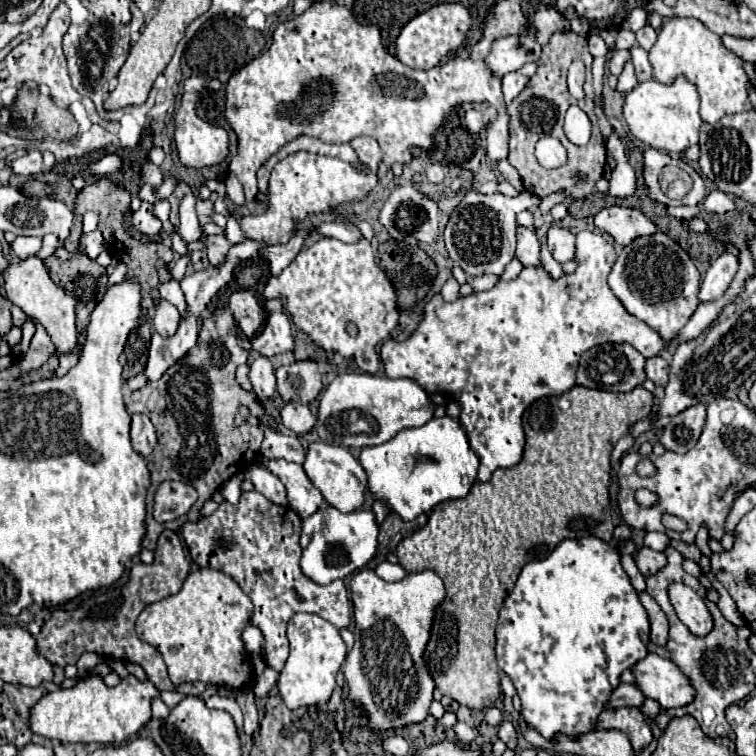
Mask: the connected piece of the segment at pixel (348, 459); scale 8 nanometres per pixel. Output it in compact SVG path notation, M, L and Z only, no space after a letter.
M313 442L309 444L305 452L303 470L309 476L311 484L323 494L323 498L335 506L341 512L355 512L363 506L363 498L367 492L367 474L359 460L353 458L353 454L343 446L333 446L325 442Z

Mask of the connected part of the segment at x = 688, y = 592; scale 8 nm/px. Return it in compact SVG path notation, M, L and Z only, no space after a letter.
M671 584L669 598L677 616L683 620L683 624L687 624L687 628L691 628L691 632L705 636L711 630L711 614L693 588L687 588L685 584Z

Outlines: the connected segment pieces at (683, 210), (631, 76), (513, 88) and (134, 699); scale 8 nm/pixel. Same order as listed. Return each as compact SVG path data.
M698 206L667 207L667 211L679 220L691 219L693 216L700 214Z
M631 62L625 64L621 76L619 76L619 82L617 82L617 90L619 92L631 92L633 88L637 86L637 78L635 78L635 72L631 68Z
M509 72L507 76L503 76L501 82L503 82L503 98L505 98L505 102L511 102L525 88L527 80L529 78L519 74L519 72Z
M87 674L79 678L73 688L59 688L47 692L31 708L29 728L49 740L81 742L81 744L121 744L129 736L135 736L147 720L151 720L151 698L157 696L153 684L139 682L135 676L121 680L115 688L109 688L99 674Z

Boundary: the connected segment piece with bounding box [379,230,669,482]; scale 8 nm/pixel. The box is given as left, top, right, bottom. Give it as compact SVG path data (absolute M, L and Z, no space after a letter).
M591 230L579 232L575 244L577 270L573 274L563 274L555 280L543 266L523 266L515 280L499 280L491 290L459 296L455 302L445 302L441 294L435 294L423 306L423 318L407 340L383 342L379 356L387 376L411 378L425 392L447 394L459 402L459 422L467 432L471 450L481 462L477 472L479 482L487 482L497 468L509 468L521 460L525 446L521 414L537 398L561 396L573 388L579 356L585 350L605 342L629 342L645 358L651 358L657 356L661 348L669 346L655 330L631 316L611 292L607 272L611 270L615 256L613 244L603 238L603 234Z

